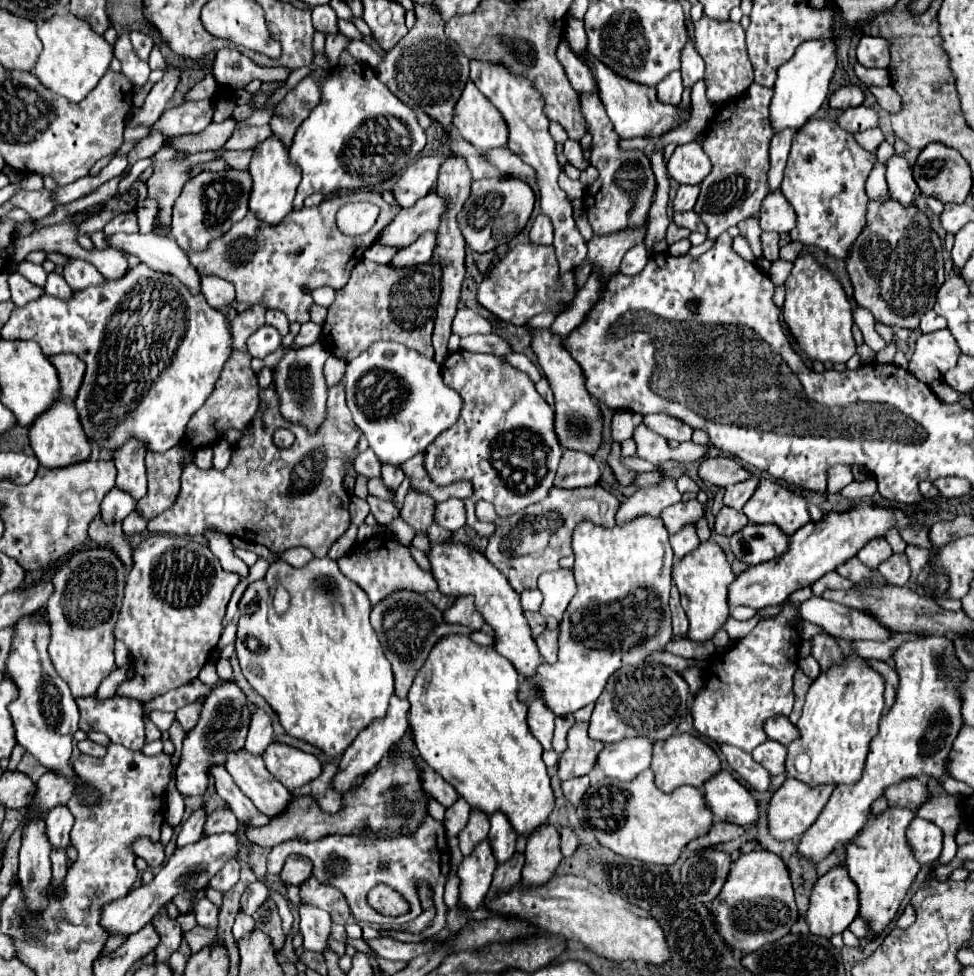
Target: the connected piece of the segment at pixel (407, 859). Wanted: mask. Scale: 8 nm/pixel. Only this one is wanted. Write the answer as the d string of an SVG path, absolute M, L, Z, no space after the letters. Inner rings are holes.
M426 818L426 822L416 830L416 834L412 836L396 836L392 840L364 840L364 838L356 838L356 836L340 836L340 834L332 834L332 836L324 836L316 842L300 842L300 840L288 840L282 842L278 846L272 848L272 852L268 854L268 872L272 874L280 874L284 862L288 856L304 856L314 864L312 876L316 880L320 880L322 884L332 884L334 888L338 888L346 900L348 906L354 914L354 918L358 922L370 922L376 926L402 926L406 922L416 920L422 914L422 904L420 904L420 896L418 896L418 882L426 882L430 886L430 890L434 890L434 906L436 906L436 916L432 920L432 924L418 932L418 934L410 934L410 932L386 932L392 938L398 938L402 942L422 942L422 940L430 940L434 938L446 924L446 906L442 900L444 894L444 884L450 872L450 854L448 854L448 844L446 844L446 836L444 836L444 826L442 822L436 822L434 818ZM386 862L390 864L386 870L380 868L380 864ZM376 884L388 884L390 888L394 888L396 892L400 892L408 902L410 902L410 914L406 916L398 916L398 918L390 918L390 916L380 916L378 912L374 912L368 904L366 904L366 894L372 886Z

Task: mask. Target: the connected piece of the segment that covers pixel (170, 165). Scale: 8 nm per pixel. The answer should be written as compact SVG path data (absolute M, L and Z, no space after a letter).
M162 148L154 154L154 174L146 182L148 186L148 198L154 198L158 202L158 214L156 214L156 224L154 224L154 234L166 236L170 234L170 214L172 214L172 204L178 198L184 182L188 180L188 170L206 160L216 160L216 152L204 152L204 154L190 154L184 158L184 162L172 162L170 158L174 156L174 150Z

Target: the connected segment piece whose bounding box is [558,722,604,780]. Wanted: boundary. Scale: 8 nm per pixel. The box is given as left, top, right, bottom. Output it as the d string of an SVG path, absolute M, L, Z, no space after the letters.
M576 722L568 732L568 748L562 752L558 760L558 778L568 780L588 774L594 768L596 756L602 750L602 746L602 742L590 740L588 724Z

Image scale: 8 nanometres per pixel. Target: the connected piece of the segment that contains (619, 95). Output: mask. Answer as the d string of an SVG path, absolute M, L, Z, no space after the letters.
M588 54L588 66L596 78L598 90L600 90L600 100L608 112L608 118L612 120L612 126L616 130L616 134L620 138L648 138L648 140L656 140L660 136L664 136L670 130L676 130L678 126L682 126L684 122L688 122L692 108L678 108L678 106L666 106L662 102L658 102L656 98L656 88L648 88L642 84L634 84L630 80L620 78L618 74L614 74L610 68L606 68L600 60L596 60L592 54Z

